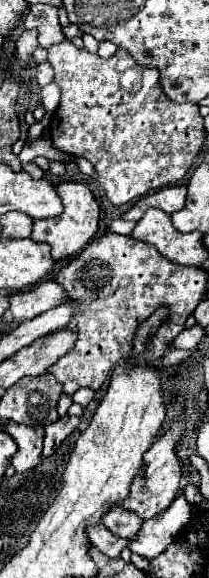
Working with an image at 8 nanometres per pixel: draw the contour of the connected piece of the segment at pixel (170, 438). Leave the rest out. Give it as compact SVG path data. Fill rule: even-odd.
M176 419L174 425L170 427L170 431L166 431L162 437L158 437L154 441L154 445L144 453L144 469L136 475L136 479L130 485L128 497L122 501L124 511L132 511L132 513L140 515L144 521L148 521L152 517L158 517L160 513L164 513L170 507L170 503L176 497L180 477L182 477L180 461L178 461L176 449L174 449L178 445L178 441L182 439L182 435L184 435L184 421Z

